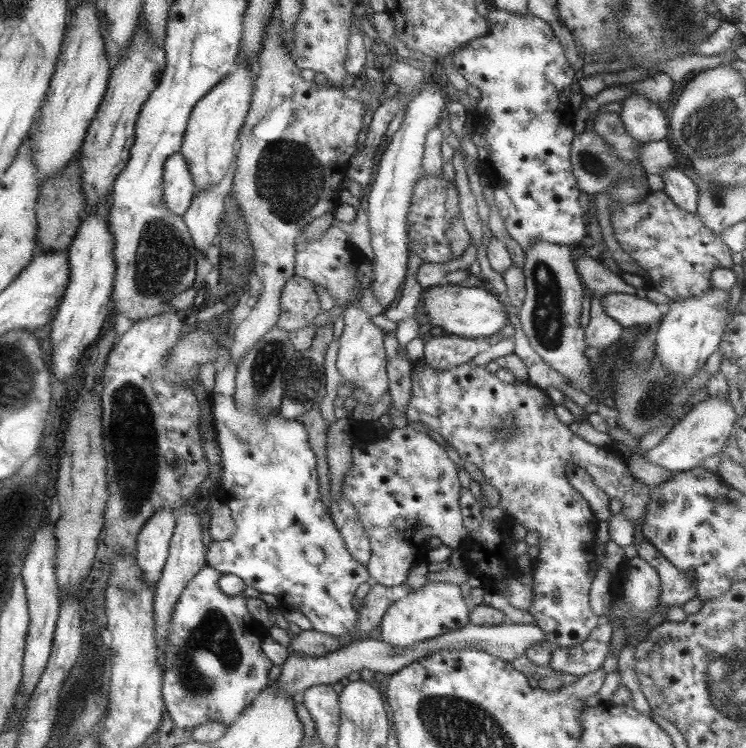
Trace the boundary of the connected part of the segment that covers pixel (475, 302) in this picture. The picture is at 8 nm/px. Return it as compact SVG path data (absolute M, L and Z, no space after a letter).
M443 282L422 289L420 300L423 302L423 310L431 326L439 326L443 328L445 334L453 334L461 338L491 336L509 320L502 302L482 287L465 287Z

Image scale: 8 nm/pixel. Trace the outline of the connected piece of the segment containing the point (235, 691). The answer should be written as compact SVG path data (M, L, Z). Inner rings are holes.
M211 566L199 568L171 610L171 628L163 646L161 696L181 732L213 721L231 726L269 682L267 675L273 664L259 647L262 631L245 604L245 598L256 598L259 592L246 586L234 596L225 595L217 586L220 576Z

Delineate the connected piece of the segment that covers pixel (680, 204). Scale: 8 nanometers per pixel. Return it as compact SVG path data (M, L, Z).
M677 166L661 170L659 177L663 179L663 192L678 208L690 214L696 213L697 189L691 178L683 174Z

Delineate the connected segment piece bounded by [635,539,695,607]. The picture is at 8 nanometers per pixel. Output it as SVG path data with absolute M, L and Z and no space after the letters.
M645 539L635 545L637 557L649 563L659 577L659 604L669 607L681 607L684 602L695 597L695 585L691 577L678 571L675 566L665 560L659 552Z

